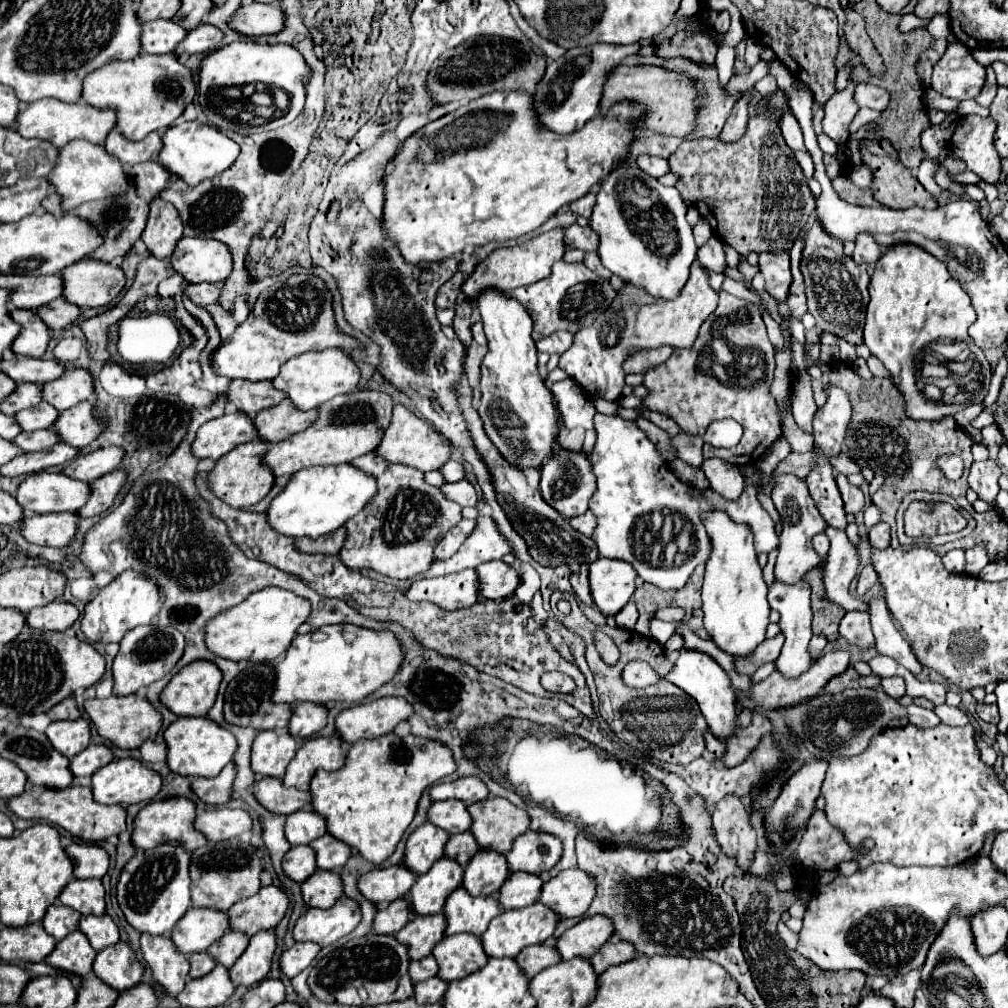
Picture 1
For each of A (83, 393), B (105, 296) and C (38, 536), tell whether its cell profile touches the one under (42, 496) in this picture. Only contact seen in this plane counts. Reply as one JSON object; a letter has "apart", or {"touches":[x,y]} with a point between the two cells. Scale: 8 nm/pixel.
{"A":"apart","B":"apart","C":{"touches":[48,513]}}

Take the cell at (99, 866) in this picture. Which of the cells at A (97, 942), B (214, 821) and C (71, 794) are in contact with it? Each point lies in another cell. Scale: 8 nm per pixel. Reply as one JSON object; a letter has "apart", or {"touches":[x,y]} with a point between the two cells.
{"A":"apart","B":"apart","C":{"touches":[87,841]}}

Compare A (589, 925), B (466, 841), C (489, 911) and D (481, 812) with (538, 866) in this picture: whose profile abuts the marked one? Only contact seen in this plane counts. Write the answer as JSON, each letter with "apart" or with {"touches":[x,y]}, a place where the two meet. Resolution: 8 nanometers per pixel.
{"A":"apart","B":"apart","C":"apart","D":{"touches":[515,839]}}

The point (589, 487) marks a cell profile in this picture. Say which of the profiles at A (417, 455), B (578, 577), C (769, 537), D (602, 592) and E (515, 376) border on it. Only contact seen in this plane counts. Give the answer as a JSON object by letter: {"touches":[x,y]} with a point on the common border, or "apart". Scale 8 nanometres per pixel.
{"A":"apart","B":"apart","C":{"touches":[595,481]},"D":"apart","E":{"touches":[548,459]}}

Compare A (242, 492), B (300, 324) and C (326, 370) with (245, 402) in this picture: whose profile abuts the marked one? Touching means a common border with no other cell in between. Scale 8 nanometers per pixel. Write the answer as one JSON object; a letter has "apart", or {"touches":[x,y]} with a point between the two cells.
{"A":"apart","B":{"touches":[249,380]},"C":{"touches":[278,389]}}

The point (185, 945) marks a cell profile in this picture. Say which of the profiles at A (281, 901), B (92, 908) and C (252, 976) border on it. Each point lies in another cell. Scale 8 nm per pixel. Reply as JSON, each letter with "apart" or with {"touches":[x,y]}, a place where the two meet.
{"A":{"touches":[227,920]},"B":"apart","C":"apart"}

